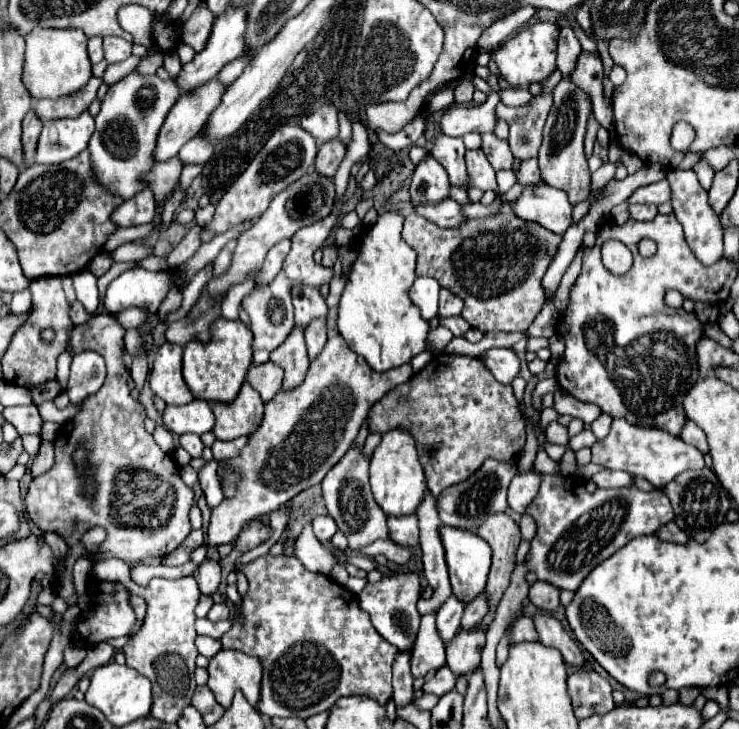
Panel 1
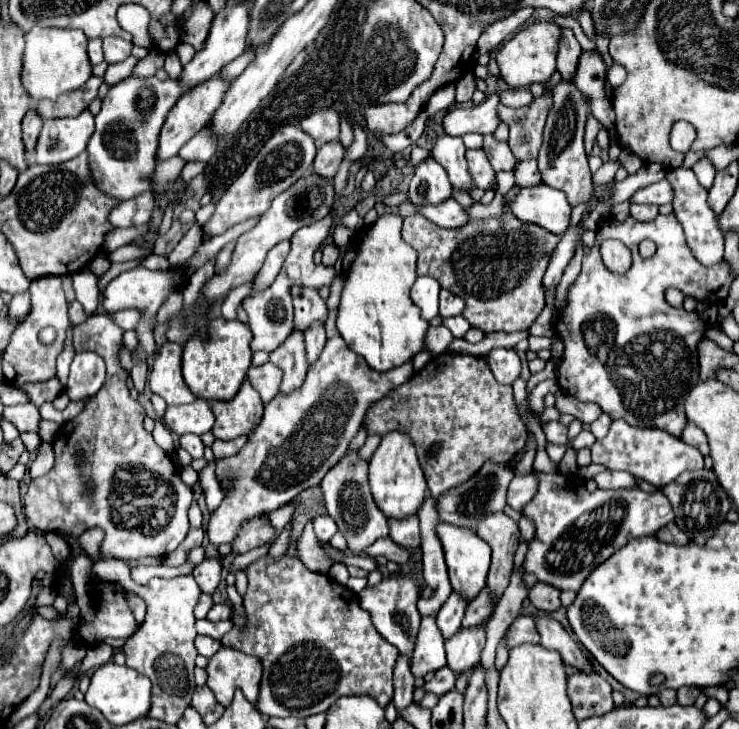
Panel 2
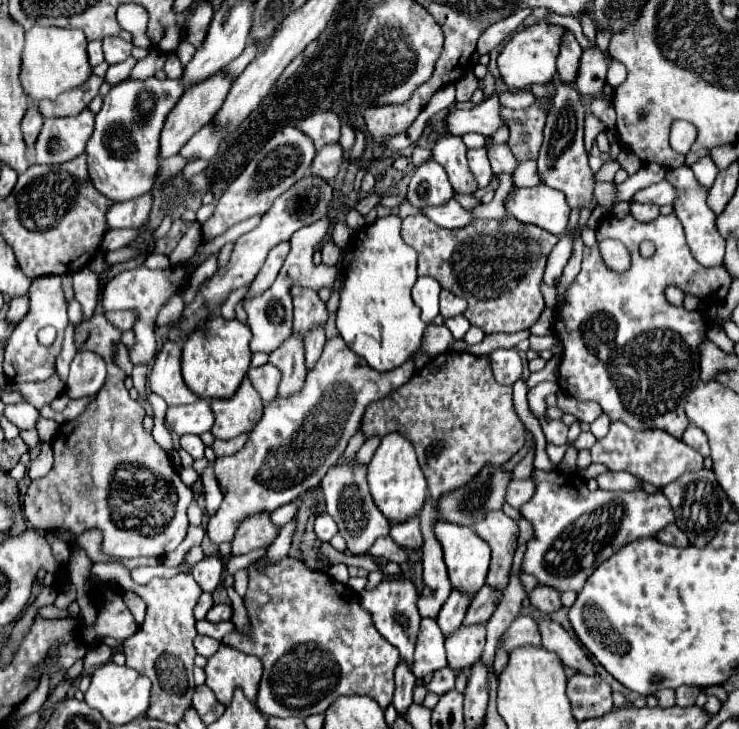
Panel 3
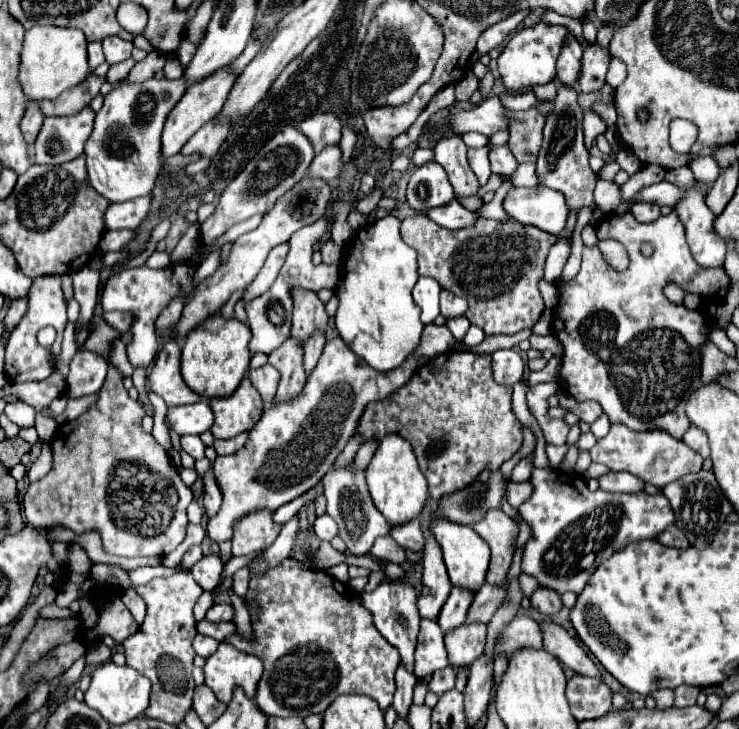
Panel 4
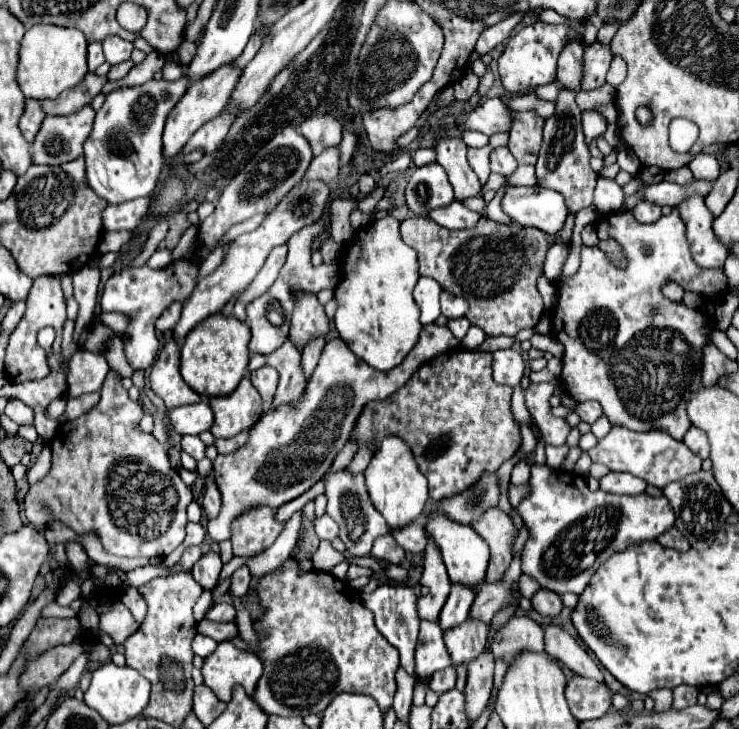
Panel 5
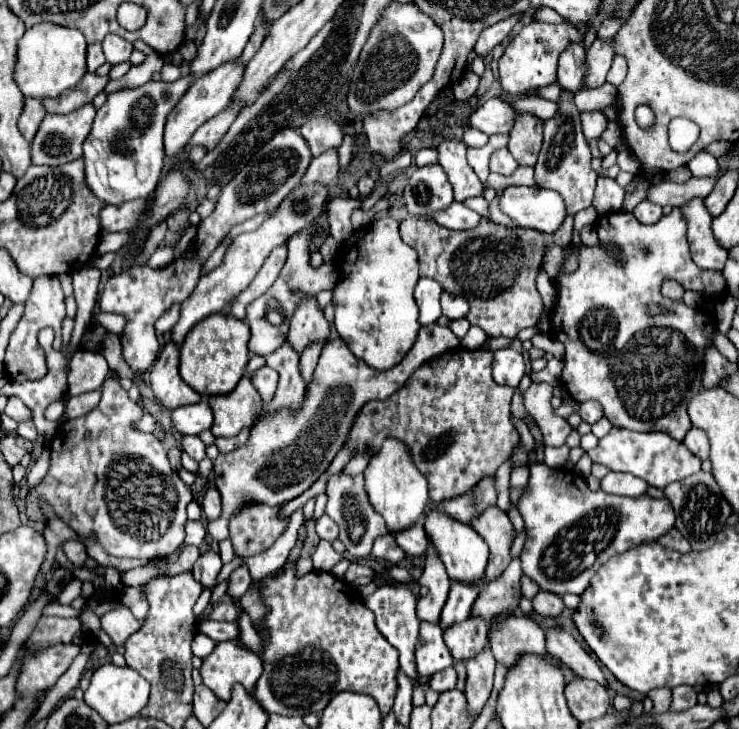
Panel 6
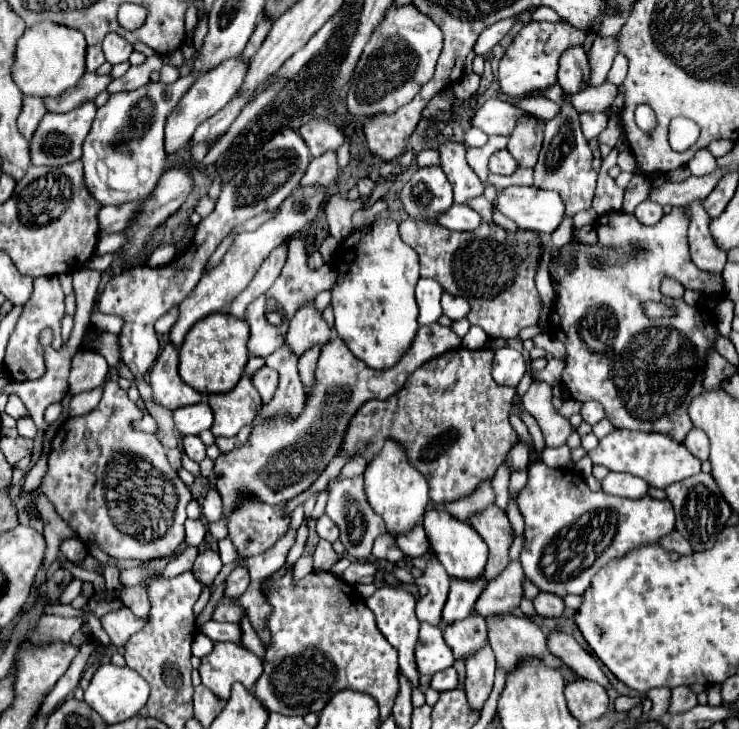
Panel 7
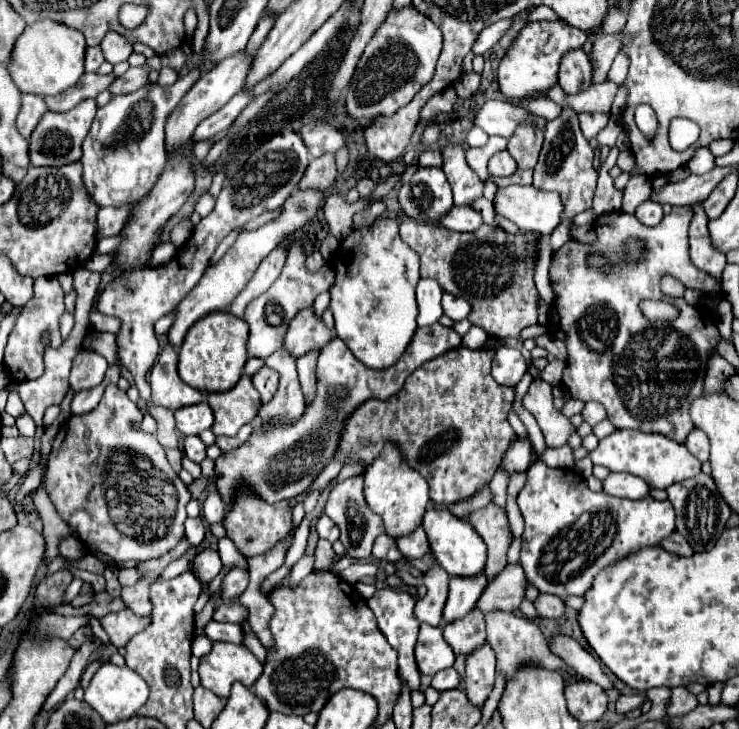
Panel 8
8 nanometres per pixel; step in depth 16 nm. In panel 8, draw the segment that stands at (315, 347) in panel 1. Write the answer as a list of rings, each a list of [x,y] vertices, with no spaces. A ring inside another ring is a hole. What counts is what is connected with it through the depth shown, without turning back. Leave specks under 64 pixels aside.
[[[310,352],[302,358],[298,358],[296,366],[298,366],[298,380],[302,386],[302,394],[306,404],[310,404],[316,396],[316,358],[318,352]]]

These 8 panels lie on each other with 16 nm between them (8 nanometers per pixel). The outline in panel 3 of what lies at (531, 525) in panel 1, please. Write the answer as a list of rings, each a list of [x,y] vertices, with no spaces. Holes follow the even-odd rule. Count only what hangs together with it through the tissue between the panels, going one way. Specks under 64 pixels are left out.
[[[520,518],[518,521],[519,526],[519,537],[518,537],[518,546],[521,544],[525,544],[530,540],[533,536],[533,528],[530,522],[528,522],[525,518]]]

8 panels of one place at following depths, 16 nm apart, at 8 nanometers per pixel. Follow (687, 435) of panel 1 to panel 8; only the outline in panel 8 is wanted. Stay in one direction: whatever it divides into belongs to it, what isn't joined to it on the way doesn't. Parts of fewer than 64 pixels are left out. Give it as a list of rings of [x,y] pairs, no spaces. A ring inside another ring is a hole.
[[[694,430],[688,440],[684,442],[686,448],[690,450],[692,456],[696,456],[700,462],[708,462],[708,452],[710,452],[710,442],[708,442],[708,436],[704,436],[704,432],[700,430]]]

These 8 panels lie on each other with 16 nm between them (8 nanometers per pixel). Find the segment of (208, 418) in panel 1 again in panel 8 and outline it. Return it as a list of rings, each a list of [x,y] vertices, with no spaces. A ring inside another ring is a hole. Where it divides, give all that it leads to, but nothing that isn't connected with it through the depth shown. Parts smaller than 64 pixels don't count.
[[[208,402],[184,406],[184,408],[176,410],[174,416],[176,416],[176,428],[184,436],[196,436],[214,424],[214,414],[212,414],[212,408],[208,406]]]

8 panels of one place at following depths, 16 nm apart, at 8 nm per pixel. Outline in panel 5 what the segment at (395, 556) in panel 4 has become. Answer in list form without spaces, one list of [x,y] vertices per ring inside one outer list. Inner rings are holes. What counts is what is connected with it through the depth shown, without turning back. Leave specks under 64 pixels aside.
[[[390,534],[386,536],[380,536],[376,538],[374,542],[374,548],[370,552],[374,558],[382,558],[382,560],[388,560],[390,564],[400,564],[404,560],[404,550],[396,544],[396,540],[392,540]]]

